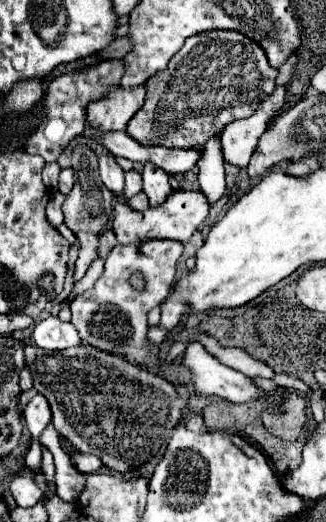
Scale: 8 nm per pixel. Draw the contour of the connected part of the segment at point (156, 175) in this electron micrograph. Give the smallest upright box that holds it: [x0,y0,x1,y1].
[142,162,172,206]

